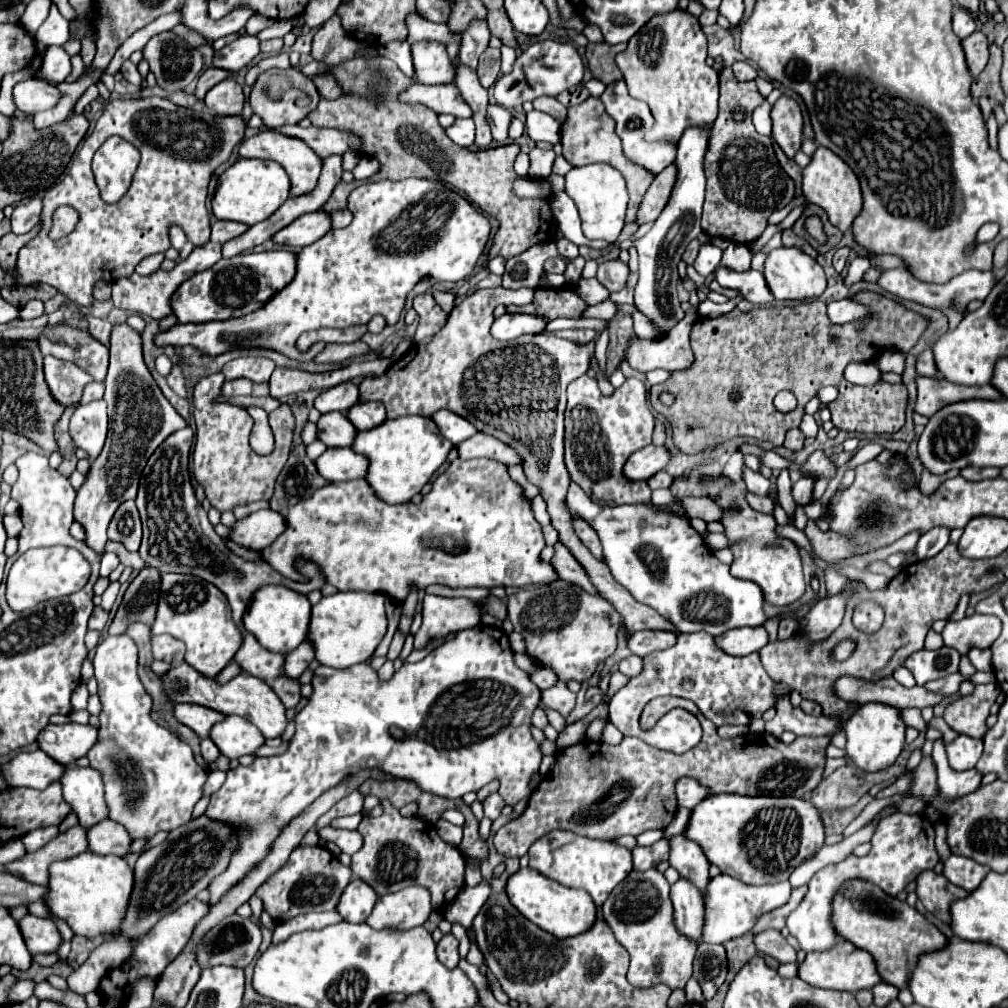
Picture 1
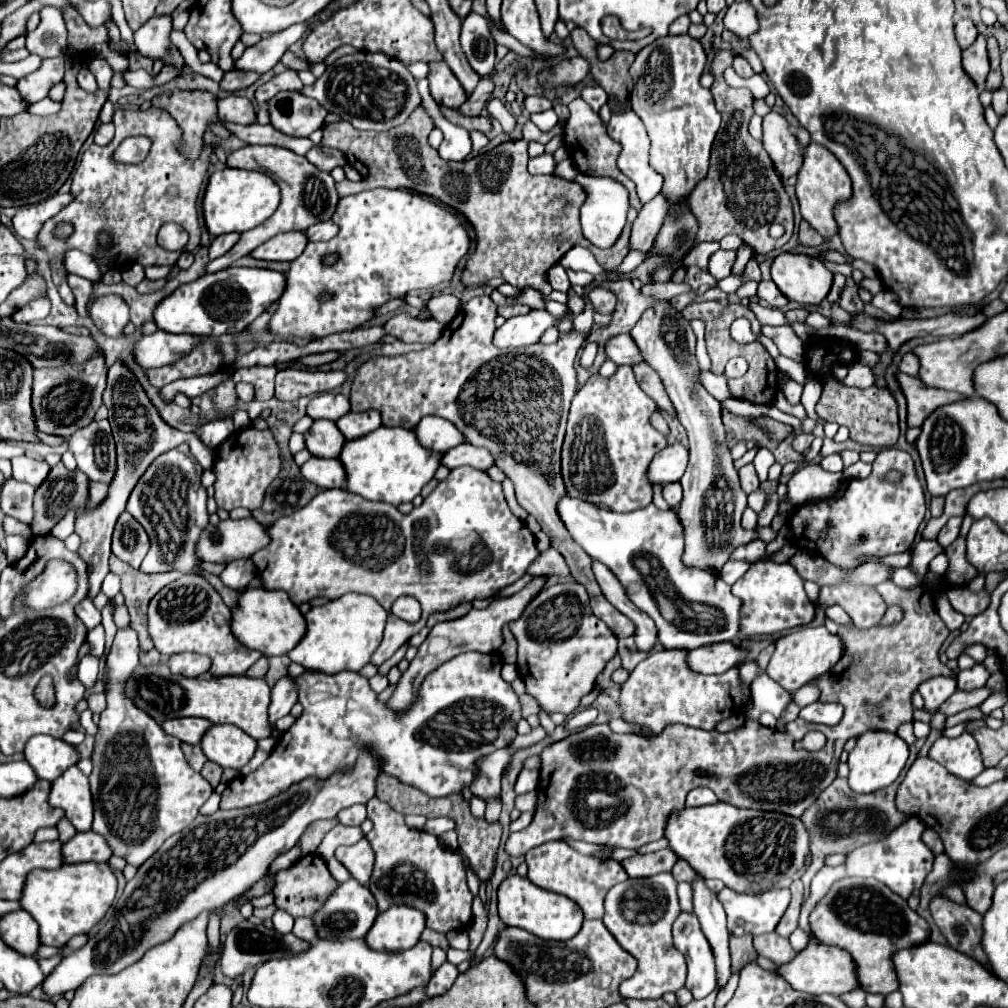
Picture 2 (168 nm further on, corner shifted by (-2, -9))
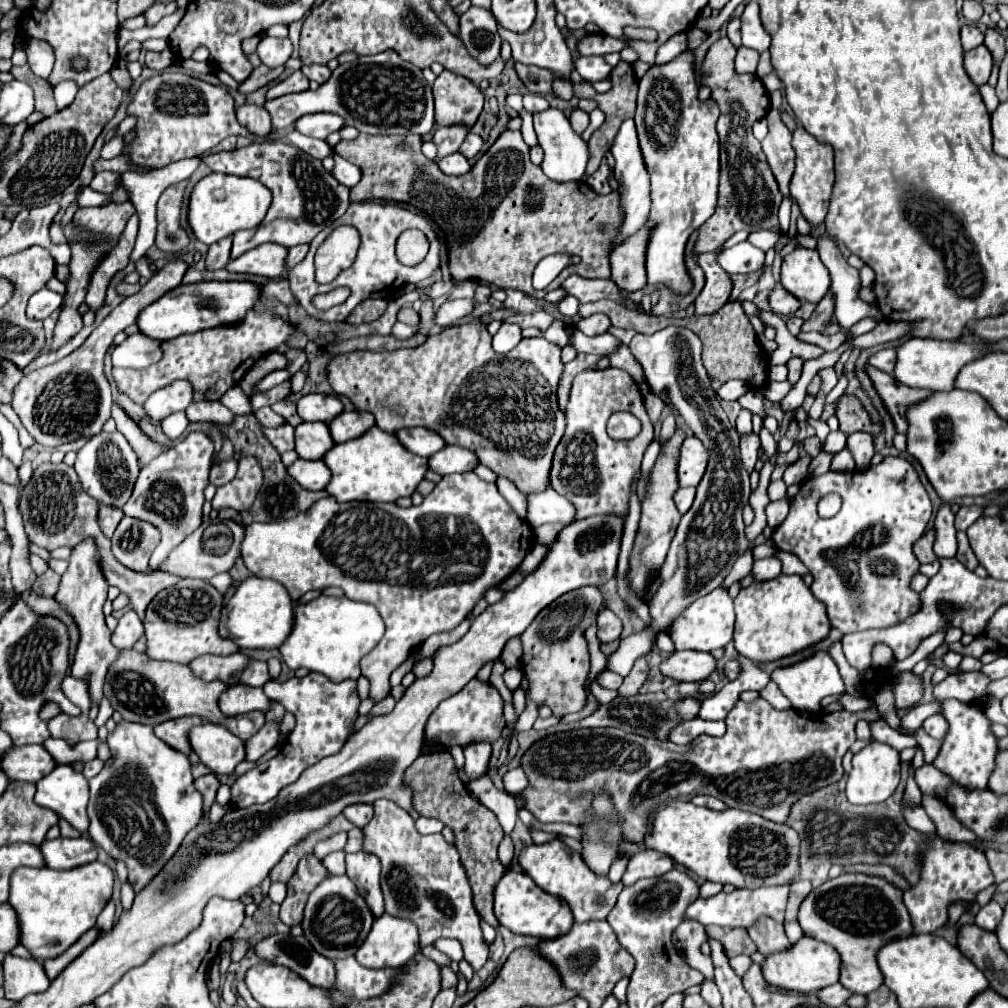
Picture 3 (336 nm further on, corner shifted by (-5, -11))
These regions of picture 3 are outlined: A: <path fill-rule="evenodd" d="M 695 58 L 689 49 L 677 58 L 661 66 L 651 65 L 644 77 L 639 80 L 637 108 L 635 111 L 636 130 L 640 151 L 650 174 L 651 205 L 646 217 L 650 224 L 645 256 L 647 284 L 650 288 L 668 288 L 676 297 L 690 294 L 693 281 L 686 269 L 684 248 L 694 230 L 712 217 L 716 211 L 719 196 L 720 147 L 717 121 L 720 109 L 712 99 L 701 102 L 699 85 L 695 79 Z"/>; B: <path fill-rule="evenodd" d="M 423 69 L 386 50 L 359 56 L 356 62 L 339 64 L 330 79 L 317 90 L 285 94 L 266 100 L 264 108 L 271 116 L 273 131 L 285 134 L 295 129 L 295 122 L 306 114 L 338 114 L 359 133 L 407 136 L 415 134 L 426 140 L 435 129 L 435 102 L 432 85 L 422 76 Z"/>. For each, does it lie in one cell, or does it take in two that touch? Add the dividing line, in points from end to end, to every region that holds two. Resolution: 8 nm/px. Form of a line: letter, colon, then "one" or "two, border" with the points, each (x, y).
A: one
B: one

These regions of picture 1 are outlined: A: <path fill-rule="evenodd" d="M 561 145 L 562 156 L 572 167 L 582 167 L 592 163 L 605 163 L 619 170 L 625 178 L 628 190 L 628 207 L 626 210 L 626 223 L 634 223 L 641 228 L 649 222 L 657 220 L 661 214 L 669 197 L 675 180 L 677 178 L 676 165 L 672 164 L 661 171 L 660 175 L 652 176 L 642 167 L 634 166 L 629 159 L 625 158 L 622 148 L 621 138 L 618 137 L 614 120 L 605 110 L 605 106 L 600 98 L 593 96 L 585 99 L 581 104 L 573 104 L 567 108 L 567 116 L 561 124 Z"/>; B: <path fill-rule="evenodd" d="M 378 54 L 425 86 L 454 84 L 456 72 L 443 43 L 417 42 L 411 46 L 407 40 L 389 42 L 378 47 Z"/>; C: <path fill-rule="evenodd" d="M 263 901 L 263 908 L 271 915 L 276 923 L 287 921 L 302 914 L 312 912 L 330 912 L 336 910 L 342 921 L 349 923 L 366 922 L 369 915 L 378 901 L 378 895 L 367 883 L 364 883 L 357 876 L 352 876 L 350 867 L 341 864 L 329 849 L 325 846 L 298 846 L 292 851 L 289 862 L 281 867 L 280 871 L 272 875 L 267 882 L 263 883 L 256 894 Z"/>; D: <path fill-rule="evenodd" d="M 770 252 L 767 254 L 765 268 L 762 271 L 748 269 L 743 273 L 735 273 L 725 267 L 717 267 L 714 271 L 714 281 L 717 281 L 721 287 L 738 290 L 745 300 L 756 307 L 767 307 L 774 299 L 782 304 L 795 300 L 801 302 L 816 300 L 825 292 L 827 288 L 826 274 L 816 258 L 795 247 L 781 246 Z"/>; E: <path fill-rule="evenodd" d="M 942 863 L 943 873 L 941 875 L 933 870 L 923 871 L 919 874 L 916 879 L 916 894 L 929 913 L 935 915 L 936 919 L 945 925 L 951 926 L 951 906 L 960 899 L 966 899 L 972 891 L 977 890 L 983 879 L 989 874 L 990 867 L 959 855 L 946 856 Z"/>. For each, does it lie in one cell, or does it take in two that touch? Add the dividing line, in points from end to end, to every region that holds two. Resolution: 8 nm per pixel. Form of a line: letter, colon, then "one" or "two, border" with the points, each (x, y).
A: two, border (654, 176), (638, 205), (633, 219), (634, 222)
B: two, border (412, 46), (411, 55), (414, 76)
C: two, border (352, 876), (336, 902), (336, 909)
D: two, border (762, 271), (768, 285), (774, 298)
E: two, border (941, 874), (950, 882), (961, 886), (969, 893)

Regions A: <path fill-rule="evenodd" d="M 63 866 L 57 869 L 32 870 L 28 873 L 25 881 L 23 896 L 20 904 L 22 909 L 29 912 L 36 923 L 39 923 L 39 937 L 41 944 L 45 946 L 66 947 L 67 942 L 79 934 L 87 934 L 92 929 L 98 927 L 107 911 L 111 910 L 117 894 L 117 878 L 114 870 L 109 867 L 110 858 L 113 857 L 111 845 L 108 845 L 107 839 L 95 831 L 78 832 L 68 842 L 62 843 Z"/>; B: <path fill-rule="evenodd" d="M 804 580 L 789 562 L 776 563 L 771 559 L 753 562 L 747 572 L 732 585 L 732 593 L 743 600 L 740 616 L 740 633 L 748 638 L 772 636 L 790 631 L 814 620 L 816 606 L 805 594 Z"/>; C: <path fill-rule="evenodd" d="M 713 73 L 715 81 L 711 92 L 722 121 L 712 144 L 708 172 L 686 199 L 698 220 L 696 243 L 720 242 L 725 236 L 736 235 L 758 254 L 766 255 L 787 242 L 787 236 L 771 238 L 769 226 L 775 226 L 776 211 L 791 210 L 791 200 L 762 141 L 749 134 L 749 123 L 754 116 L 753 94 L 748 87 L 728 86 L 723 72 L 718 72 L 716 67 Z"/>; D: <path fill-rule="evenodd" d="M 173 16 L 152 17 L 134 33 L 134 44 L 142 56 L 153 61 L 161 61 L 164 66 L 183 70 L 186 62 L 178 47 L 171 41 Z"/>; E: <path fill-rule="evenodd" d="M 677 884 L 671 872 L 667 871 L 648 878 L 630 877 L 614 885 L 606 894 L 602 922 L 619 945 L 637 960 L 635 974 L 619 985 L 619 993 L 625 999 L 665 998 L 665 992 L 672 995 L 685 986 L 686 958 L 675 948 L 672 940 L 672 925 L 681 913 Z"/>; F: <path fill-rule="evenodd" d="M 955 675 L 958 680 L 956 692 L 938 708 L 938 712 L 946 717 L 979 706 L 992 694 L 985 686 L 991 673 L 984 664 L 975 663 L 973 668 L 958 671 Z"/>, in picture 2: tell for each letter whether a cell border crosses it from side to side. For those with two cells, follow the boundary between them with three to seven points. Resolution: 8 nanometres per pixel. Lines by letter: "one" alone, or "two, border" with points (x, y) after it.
A: two, border (107, 862), (82, 861), (64, 863)
B: one
C: one
D: one
E: one
F: two, border (984, 685), (968, 691), (957, 689)

